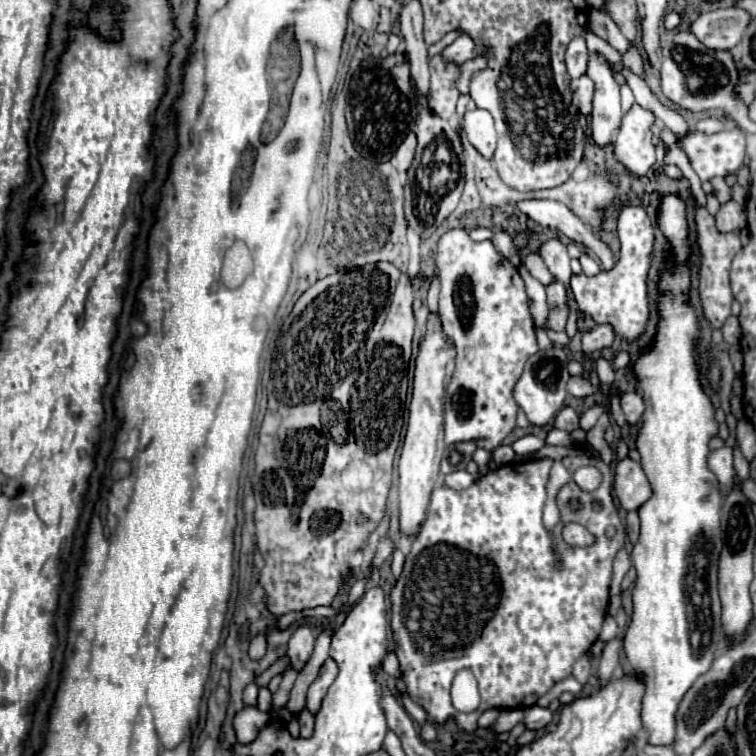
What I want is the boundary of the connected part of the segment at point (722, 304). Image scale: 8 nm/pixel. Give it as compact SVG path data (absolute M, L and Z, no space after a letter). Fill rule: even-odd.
M697 208L695 220L697 220L697 232L699 232L699 248L703 254L701 270L699 270L699 296L701 296L705 318L709 320L711 328L721 328L731 314L733 294L729 286L729 268L731 268L733 256L741 250L741 240L739 240L739 234L735 232L721 234L715 226L715 218L705 208Z

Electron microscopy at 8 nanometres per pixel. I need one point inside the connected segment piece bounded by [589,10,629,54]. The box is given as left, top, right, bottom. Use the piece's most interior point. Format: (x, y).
(600, 23)

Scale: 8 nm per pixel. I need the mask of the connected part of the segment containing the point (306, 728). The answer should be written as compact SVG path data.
M301 710L301 714L297 714L299 726L301 726L301 736L309 738L313 732L313 714L309 710Z

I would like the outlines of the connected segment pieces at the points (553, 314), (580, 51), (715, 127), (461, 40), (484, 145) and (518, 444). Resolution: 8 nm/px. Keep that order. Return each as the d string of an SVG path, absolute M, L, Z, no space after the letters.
M555 280L547 286L547 302L549 302L549 322L547 328L553 328L557 332L561 332L565 328L565 320L569 314L567 308L567 294L565 294L565 286Z
M581 36L573 38L567 46L567 54L565 54L565 64L567 64L567 72L571 78L579 78L585 74L587 70L587 58L589 58L589 50L585 46L585 40Z
M705 118L697 124L697 130L699 132L707 132L707 134L715 134L719 130L723 130L723 122L721 120L715 120L715 118Z
M465 34L465 36L459 36L451 46L447 46L447 48L441 52L441 56L443 56L445 60L451 60L451 62L457 62L457 64L467 62L467 60L473 60L477 54L479 54L479 52L477 52L477 46L475 46L473 38L469 38L467 34Z
M475 108L471 112L465 112L463 120L463 132L467 134L467 140L485 156L491 158L497 144L497 132L493 124L493 116L487 110Z
M523 436L513 442L513 450L515 450L515 454L521 454L521 456L533 456L537 450L543 448L543 444L545 442L537 436Z

